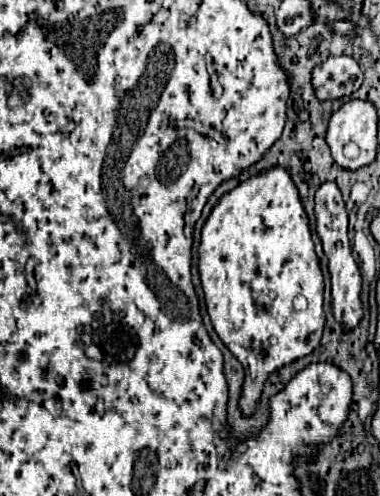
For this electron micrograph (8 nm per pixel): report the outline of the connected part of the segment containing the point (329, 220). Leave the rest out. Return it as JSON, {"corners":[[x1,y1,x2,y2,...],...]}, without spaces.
{"corners":[[323,182,315,194,315,218,317,218,317,234,323,242,325,256,329,260,329,273,331,276,331,310,337,321,345,326,353,328,363,318,363,305,361,294,361,272,357,268,357,262,351,252,351,242,347,238,347,210,345,202,341,198,341,190,335,182]]}

